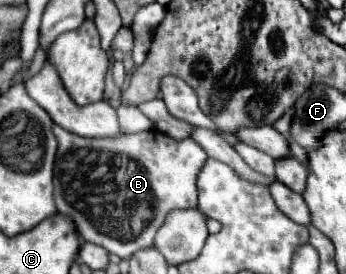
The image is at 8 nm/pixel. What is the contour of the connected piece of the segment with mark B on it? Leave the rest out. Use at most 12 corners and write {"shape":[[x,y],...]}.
{"shape":[[160,130],[58,140],[54,202],[130,258],[194,208],[208,154]]}

